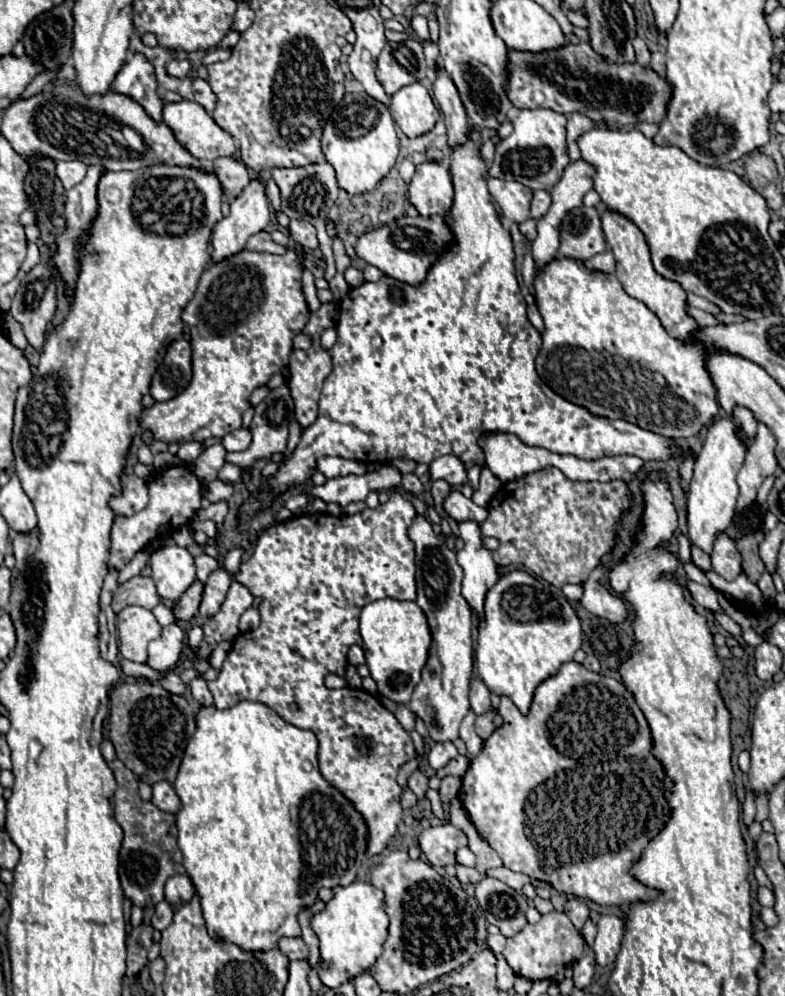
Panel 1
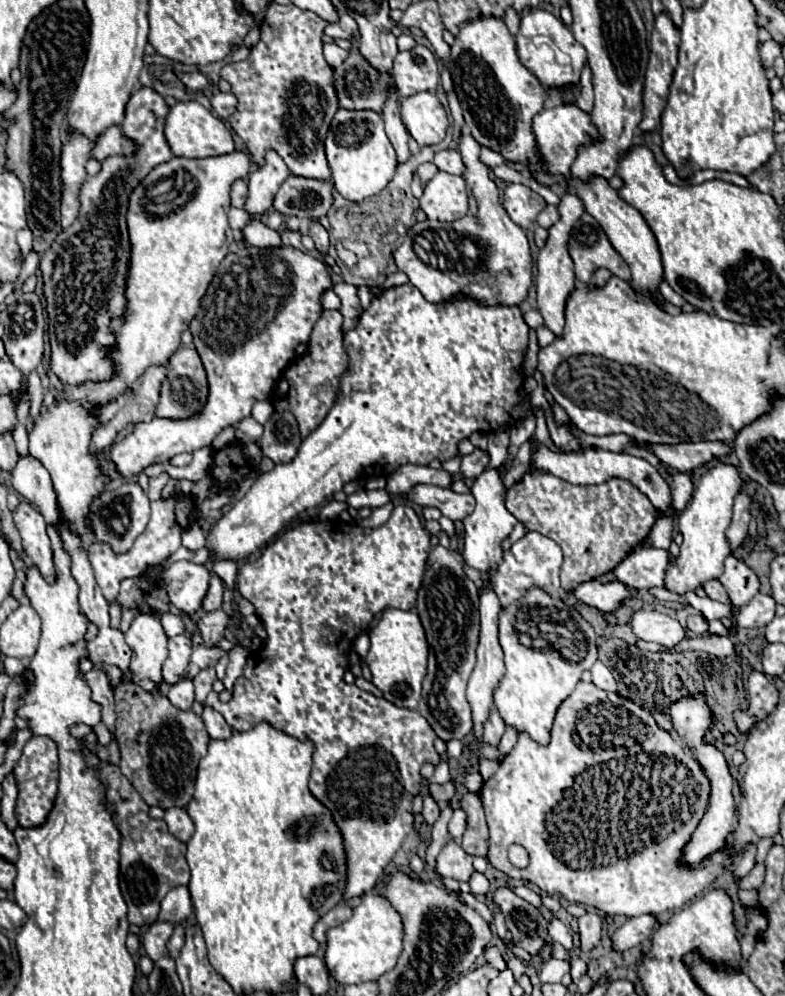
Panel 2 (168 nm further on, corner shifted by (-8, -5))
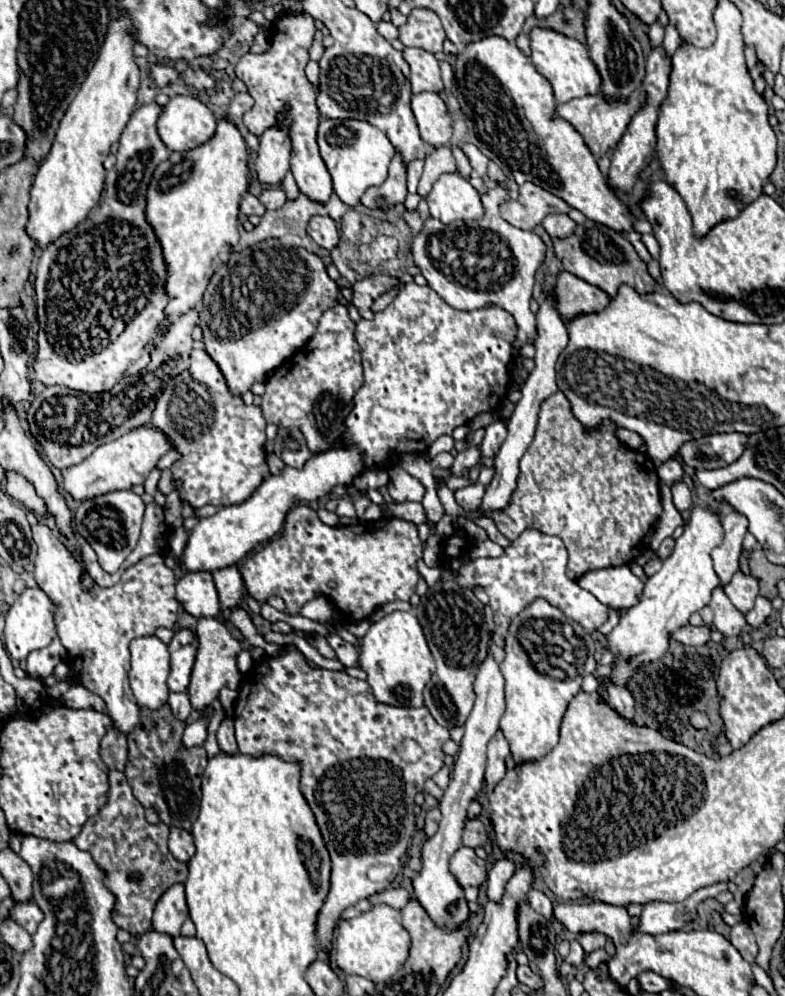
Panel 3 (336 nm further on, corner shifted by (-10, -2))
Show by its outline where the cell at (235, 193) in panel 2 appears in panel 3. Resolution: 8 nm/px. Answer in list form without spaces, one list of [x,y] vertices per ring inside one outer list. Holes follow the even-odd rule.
[[[245,194],[245,198],[241,200],[241,212],[247,214],[247,216],[251,216],[251,214],[263,216],[265,214],[265,206],[253,194]]]

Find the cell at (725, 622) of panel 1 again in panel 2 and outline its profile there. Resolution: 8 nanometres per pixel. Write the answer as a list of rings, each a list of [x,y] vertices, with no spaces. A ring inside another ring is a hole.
[[[659,587],[659,589],[651,589],[651,593],[653,593],[659,601],[673,601],[688,605],[688,601],[685,597],[669,592],[667,589],[663,589],[663,587]]]

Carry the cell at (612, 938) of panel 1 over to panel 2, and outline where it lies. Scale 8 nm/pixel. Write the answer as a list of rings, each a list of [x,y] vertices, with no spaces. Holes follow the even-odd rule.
[[[639,915],[639,917],[631,917],[627,919],[621,927],[617,927],[611,935],[611,943],[615,951],[627,951],[639,943],[643,943],[645,939],[651,937],[655,919],[651,915]]]

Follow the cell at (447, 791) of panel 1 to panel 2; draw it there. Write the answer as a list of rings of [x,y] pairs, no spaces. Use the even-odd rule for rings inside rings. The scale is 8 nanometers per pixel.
[[[451,779],[451,781],[447,781],[445,785],[435,785],[435,783],[431,783],[431,785],[429,785],[429,793],[433,795],[433,799],[435,799],[437,803],[447,805],[447,803],[453,801],[453,797],[455,797],[455,793],[457,793],[455,781]]]

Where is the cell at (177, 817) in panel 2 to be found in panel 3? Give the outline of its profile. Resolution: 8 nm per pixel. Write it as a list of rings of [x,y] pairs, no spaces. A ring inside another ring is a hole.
[[[171,828],[171,836],[169,836],[169,852],[173,854],[175,860],[179,862],[189,862],[195,854],[195,844],[193,844],[193,836],[187,830],[179,830],[179,828]]]

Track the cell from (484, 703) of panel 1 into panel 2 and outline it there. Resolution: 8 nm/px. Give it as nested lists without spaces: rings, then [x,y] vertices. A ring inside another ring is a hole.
[[[493,709],[493,713],[489,713],[487,721],[485,721],[485,729],[483,729],[483,741],[497,745],[501,735],[505,731],[505,723],[501,721],[501,715],[497,713],[497,709]]]

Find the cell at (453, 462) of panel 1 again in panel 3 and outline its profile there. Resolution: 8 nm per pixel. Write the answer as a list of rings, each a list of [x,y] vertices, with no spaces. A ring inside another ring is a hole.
[[[497,418],[493,424],[487,426],[487,434],[481,442],[481,454],[491,458],[491,450],[493,450],[493,456],[495,456],[495,452],[503,444],[505,436],[507,436],[507,418]]]

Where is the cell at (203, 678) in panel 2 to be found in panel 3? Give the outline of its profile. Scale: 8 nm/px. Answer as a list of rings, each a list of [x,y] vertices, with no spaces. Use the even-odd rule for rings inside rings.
[[[201,618],[197,624],[197,638],[199,638],[199,652],[197,652],[193,672],[191,672],[191,682],[189,682],[187,694],[189,694],[193,710],[203,712],[219,696],[221,688],[225,688],[225,686],[231,690],[239,688],[241,672],[237,668],[237,656],[243,648],[231,636],[231,632],[225,628],[225,624],[217,618]]]

